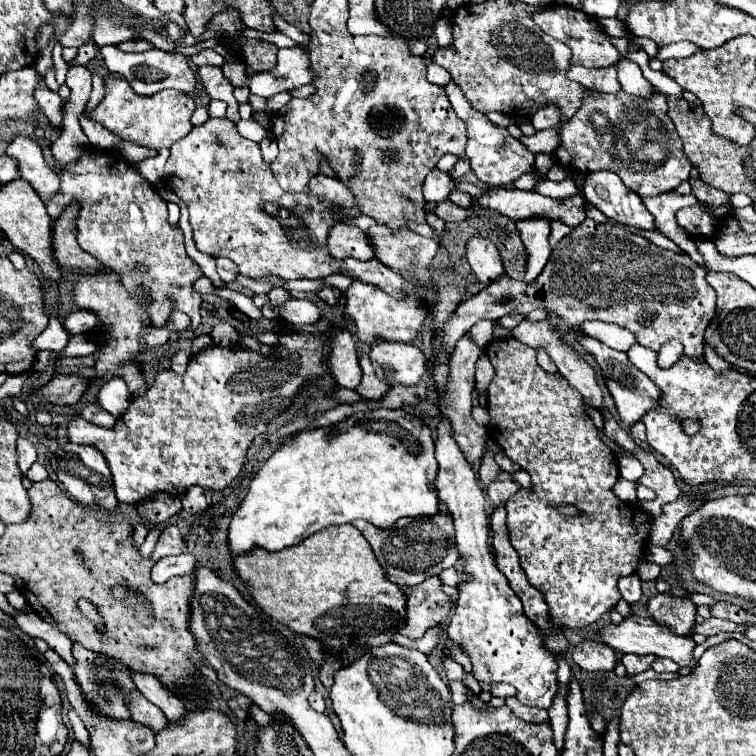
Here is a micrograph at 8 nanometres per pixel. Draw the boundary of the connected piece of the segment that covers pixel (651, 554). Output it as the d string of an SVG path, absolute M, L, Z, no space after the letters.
M649 546L649 548L647 548L647 554L645 554L645 560L655 562L655 564L659 564L659 566L667 566L667 564L671 564L671 562L675 560L675 556L673 556L669 550L665 550L665 548Z

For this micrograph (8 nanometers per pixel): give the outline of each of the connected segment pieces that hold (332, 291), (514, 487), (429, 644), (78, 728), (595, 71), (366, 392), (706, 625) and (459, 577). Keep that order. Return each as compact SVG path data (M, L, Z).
M323 288L323 290L319 290L317 292L319 294L319 298L323 300L323 302L327 302L329 306L335 306L335 304L339 304L339 298L341 298L341 292L337 290L337 288Z
M503 472L503 476L505 476L505 480L491 482L491 486L489 486L489 500L491 500L491 506L493 506L493 508L497 508L499 504L507 502L507 500L521 488L519 484L515 484L515 482L511 480L511 476L509 476L507 472Z
M435 626L435 628L427 630L425 636L419 638L419 640L413 640L413 638L407 638L407 636L397 634L397 636L393 638L393 642L401 644L401 646L407 646L407 648L415 648L415 650L419 650L419 652L423 652L423 654L431 654L431 652L439 646L439 636L443 634L443 630L445 630L443 626Z
M73 710L68 712L68 718L72 725L72 730L75 739L78 740L82 745L84 745L91 753L92 748L90 744L89 733L85 728L82 720L77 716L76 712Z
M611 64L607 68L583 68L583 66L571 66L567 72L573 82L583 84L591 92L597 94L617 94L621 90L621 84L617 80L617 64Z
M363 356L361 358L361 368L363 368L363 386L359 386L357 392L361 396L369 398L369 400L383 398L391 386L385 384L385 382L381 382L379 378L375 378L375 372L373 372L373 366L371 366L369 356Z
M709 618L709 620L703 620L703 624L693 624L691 632L697 632L697 634L705 634L705 636L713 636L713 634L719 634L719 632L743 632L747 626L739 626L739 624L733 624L733 622L727 622L727 620L719 620L719 618Z
M449 568L449 570L443 570L443 574L439 574L439 578L443 580L443 584L447 586L461 586L463 582L467 582L471 576L463 570L457 570L457 568Z

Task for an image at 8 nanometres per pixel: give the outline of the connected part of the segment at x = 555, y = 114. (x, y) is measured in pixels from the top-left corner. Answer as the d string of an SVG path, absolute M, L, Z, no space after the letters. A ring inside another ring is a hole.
M545 104L543 108L539 108L539 110L531 116L535 130L551 128L551 126L557 124L559 118L561 118L561 110L557 108L557 104Z

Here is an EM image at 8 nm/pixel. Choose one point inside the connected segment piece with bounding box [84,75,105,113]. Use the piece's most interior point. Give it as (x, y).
(97, 94)

